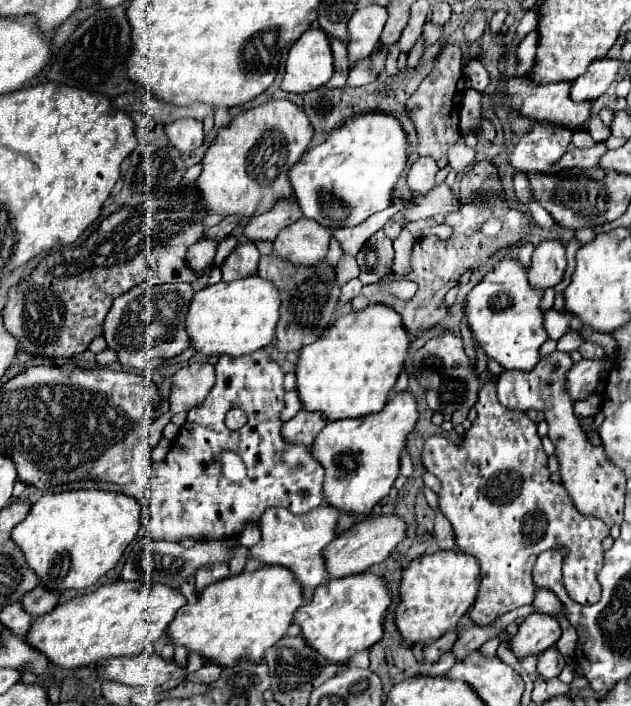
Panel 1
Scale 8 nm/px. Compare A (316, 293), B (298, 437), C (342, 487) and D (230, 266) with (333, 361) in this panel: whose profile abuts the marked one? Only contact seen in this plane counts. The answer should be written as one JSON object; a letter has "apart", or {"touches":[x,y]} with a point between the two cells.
{"A":{"touches":[319,336]},"B":{"touches":[315,411]},"C":{"touches":[362,415]},"D":"apart"}

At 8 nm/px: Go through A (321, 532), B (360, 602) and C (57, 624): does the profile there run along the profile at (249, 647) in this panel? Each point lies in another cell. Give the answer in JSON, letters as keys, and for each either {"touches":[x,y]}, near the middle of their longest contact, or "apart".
{"A":{"touches":[289,571]},"B":{"touches":[295,611]},"C":{"touches":[173,618]}}

